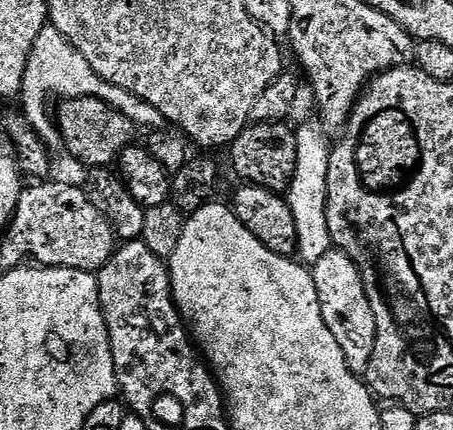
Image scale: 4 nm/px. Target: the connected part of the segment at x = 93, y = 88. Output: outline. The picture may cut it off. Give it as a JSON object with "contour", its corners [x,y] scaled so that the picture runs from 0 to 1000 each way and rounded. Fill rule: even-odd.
{"contour":[[[104,58],[88,77],[88,86],[79,86],[66,114],[44,242],[49,240],[53,249],[60,277],[55,284],[110,347],[119,347],[119,340],[130,340],[132,333],[132,307],[121,270],[113,260],[110,267],[102,260],[102,237],[117,221],[130,221],[130,233],[137,235],[185,226],[219,230],[247,253],[285,267],[307,298],[333,295],[329,302],[340,309],[355,307],[369,293],[366,274],[353,263],[353,253],[344,253],[344,244],[327,244],[327,235],[300,226],[289,212],[276,212],[269,202],[252,202],[247,212],[247,198],[234,184],[225,184],[212,170],[212,160],[203,160],[203,151],[194,151],[188,133],[128,70],[115,58]]]}

